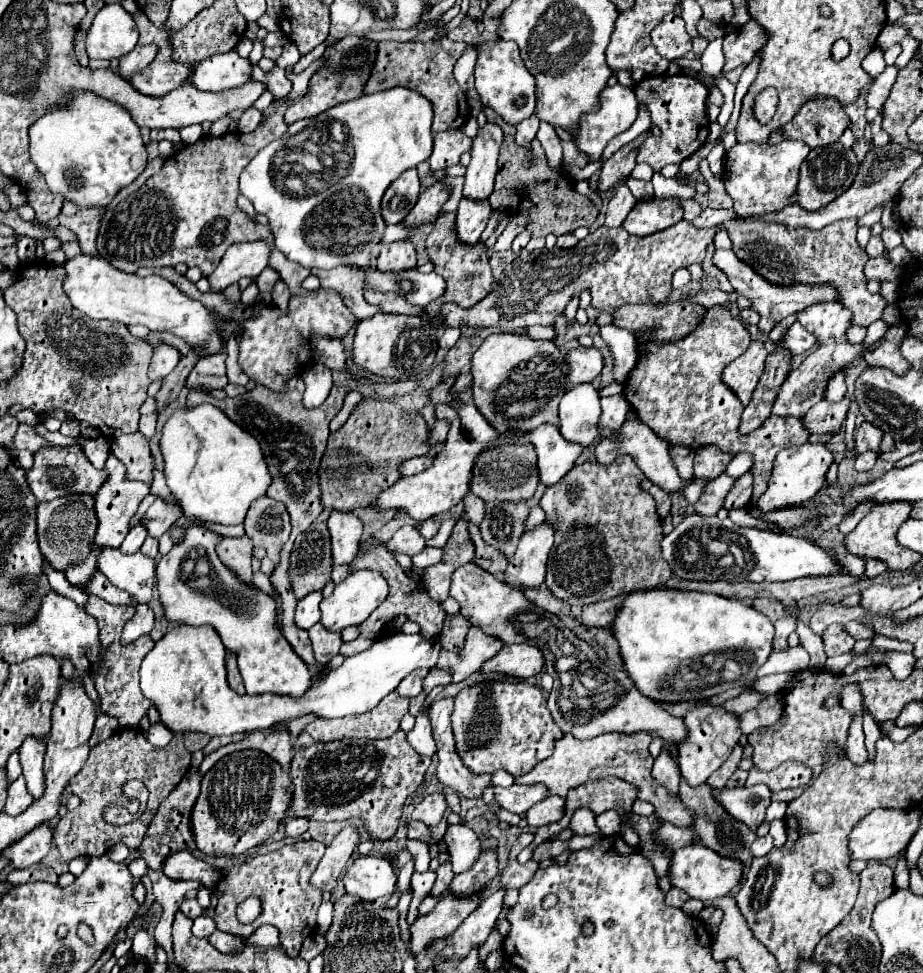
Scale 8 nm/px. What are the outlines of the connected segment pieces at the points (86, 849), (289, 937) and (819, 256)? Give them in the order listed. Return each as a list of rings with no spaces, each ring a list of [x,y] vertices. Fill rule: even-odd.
[[[122,729],[122,733],[116,733],[106,741],[98,743],[90,751],[86,765],[74,775],[70,783],[72,793],[80,797],[80,805],[74,811],[68,811],[64,817],[60,817],[54,831],[54,843],[62,859],[70,861],[76,857],[98,857],[108,853],[108,849],[116,843],[126,843],[130,849],[136,849],[136,845],[140,845],[140,839],[144,839],[148,821],[152,821],[156,807],[180,783],[180,779],[188,773],[188,769],[190,769],[190,751],[184,747],[182,735],[174,735],[172,741],[162,749],[150,745],[144,733],[136,729]],[[130,779],[140,779],[148,787],[150,797],[146,811],[128,825],[122,827],[108,825],[102,819],[102,809],[112,801],[120,799],[122,793],[120,787]]]
[[[298,841],[294,845],[284,845],[278,851],[256,855],[252,861],[232,865],[224,879],[212,891],[212,905],[208,915],[214,919],[216,929],[248,939],[260,925],[274,925],[280,931],[280,943],[290,957],[296,957],[304,939],[316,933],[316,909],[322,901],[322,891],[310,885],[310,877],[324,855],[324,843],[320,841]],[[258,897],[262,913],[248,925],[238,923],[236,907],[248,899]]]
[[[728,219],[722,223],[730,235],[732,251],[740,261],[750,265],[772,285],[832,285],[838,291],[838,301],[852,311],[852,325],[868,327],[882,317],[886,301],[866,289],[864,265],[868,255],[856,243],[856,221],[842,219],[820,231],[806,227],[788,229],[780,223],[758,219]]]

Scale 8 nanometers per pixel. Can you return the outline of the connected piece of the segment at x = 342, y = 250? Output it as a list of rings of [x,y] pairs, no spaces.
[[[396,87],[396,89],[388,89],[374,94],[362,95],[358,99],[352,99],[348,103],[340,103],[312,119],[302,119],[298,123],[292,123],[288,127],[288,131],[272,141],[270,145],[266,145],[242,171],[240,175],[240,193],[252,201],[254,209],[262,215],[268,217],[268,227],[274,235],[276,241],[276,249],[282,251],[286,255],[286,259],[306,267],[306,269],[334,269],[338,265],[346,265],[346,267],[358,267],[358,269],[366,269],[372,257],[372,251],[378,247],[378,243],[384,237],[384,229],[386,229],[386,221],[380,215],[380,201],[384,191],[390,187],[390,183],[394,183],[406,169],[416,167],[418,163],[426,161],[432,155],[432,104],[428,99],[422,97],[419,93],[412,93],[404,87]]]

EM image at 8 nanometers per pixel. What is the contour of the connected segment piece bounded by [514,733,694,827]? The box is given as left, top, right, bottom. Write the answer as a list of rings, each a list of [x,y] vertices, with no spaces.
[[[602,733],[594,739],[588,741],[578,741],[574,737],[564,735],[560,741],[556,741],[554,753],[538,763],[530,773],[516,777],[514,783],[518,785],[534,785],[542,783],[546,785],[550,795],[560,795],[562,799],[566,797],[568,789],[578,787],[586,783],[588,779],[604,779],[604,777],[618,777],[628,783],[632,783],[638,789],[638,799],[648,801],[654,805],[654,813],[660,821],[668,821],[678,827],[694,827],[694,813],[684,807],[678,795],[670,795],[666,787],[656,783],[650,775],[654,759],[648,753],[652,737],[648,733],[636,733],[636,735],[626,735],[626,733]]]

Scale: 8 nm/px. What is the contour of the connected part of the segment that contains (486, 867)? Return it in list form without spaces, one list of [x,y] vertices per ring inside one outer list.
[[[490,847],[482,851],[480,861],[476,861],[476,865],[468,873],[456,875],[452,883],[448,885],[448,889],[454,897],[470,897],[470,895],[480,893],[496,875],[498,875],[496,849]]]

